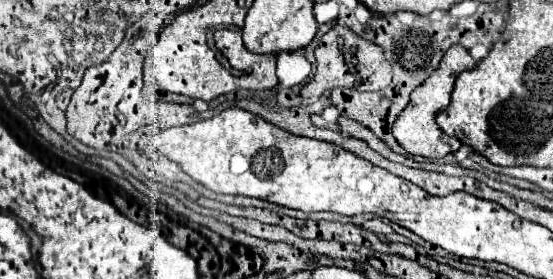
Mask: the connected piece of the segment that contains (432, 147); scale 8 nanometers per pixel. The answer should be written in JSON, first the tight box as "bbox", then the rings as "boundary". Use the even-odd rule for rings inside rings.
{"bbox":[393,44,477,160],"boundary":[[[455,44],[455,46],[451,46],[451,48],[445,52],[445,56],[443,56],[439,68],[429,76],[429,80],[425,80],[419,88],[413,90],[409,106],[401,112],[401,116],[397,118],[395,128],[393,128],[393,136],[395,136],[397,142],[405,148],[407,154],[415,154],[415,156],[423,156],[423,158],[435,160],[435,158],[443,158],[443,156],[447,156],[447,154],[453,154],[453,152],[457,152],[457,150],[461,148],[461,142],[459,142],[457,138],[447,136],[447,134],[437,126],[435,116],[437,116],[441,110],[445,110],[445,108],[449,106],[451,92],[453,92],[453,86],[455,86],[457,76],[459,76],[461,72],[469,70],[469,68],[475,68],[475,64],[477,64],[477,62],[471,58],[471,54],[469,54],[463,46]]]}

